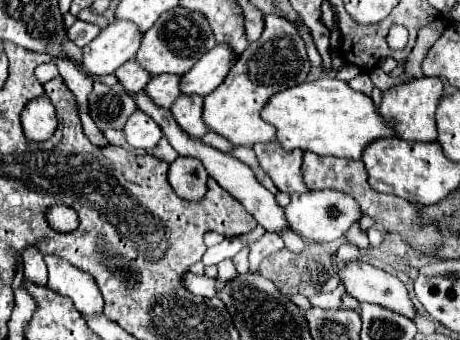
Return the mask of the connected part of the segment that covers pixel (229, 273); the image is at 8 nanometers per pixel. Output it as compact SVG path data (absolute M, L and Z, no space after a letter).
M223 260L219 266L219 276L217 276L217 282L221 282L221 284L225 284L227 280L231 282L239 272L235 270L235 266L233 266L233 262L231 260Z

